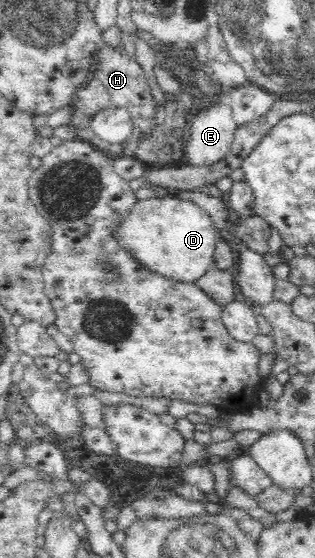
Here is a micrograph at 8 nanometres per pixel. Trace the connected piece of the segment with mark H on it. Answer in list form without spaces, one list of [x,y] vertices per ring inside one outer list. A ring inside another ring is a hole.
[[[104,43],[98,47],[98,53],[94,55],[95,63],[92,68],[92,76],[82,87],[74,91],[72,95],[72,107],[74,107],[74,117],[70,121],[72,127],[76,127],[76,133],[80,139],[88,141],[90,146],[100,149],[108,158],[113,161],[116,158],[129,157],[134,158],[138,150],[140,140],[150,136],[155,129],[155,116],[158,103],[152,97],[151,88],[146,79],[146,73],[136,60],[128,56],[124,46],[110,46]],[[108,107],[122,107],[132,116],[133,133],[129,139],[123,143],[108,143],[92,132],[92,119],[96,113],[108,109]]]

